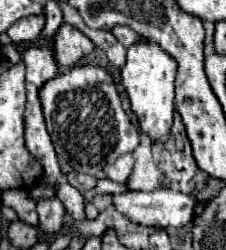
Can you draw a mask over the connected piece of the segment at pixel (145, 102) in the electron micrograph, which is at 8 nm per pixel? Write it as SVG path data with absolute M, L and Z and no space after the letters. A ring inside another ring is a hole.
M155 42L147 44L135 44L127 50L127 64L121 70L121 84L129 96L131 110L139 120L141 132L147 134L153 142L167 142L169 132L173 126L173 82L175 82L175 72L177 72L177 62L163 52Z

